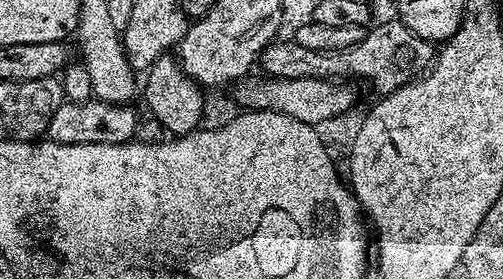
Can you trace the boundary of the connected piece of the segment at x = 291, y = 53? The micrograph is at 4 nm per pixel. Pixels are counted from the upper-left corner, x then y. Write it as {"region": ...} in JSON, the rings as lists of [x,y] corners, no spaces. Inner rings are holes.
{"region":[[[398,20],[372,25],[360,42],[340,50],[314,50],[297,41],[274,40],[262,50],[261,66],[272,78],[367,78],[376,95],[392,94],[407,82],[413,82],[430,67],[436,47],[417,36],[406,24]],[[372,29],[372,30],[371,30]]]}

